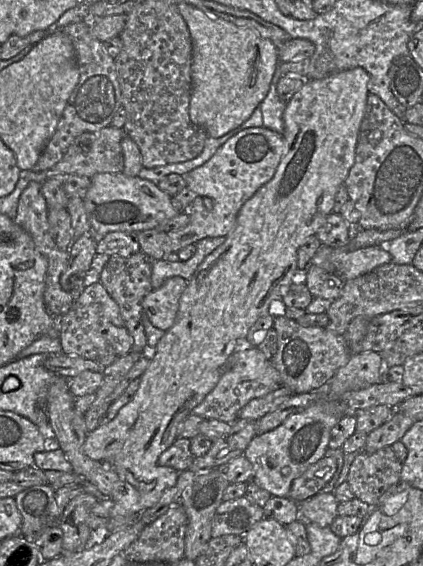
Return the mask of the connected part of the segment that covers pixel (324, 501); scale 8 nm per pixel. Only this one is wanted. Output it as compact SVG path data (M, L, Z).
M332 492L318 493L301 502L297 502L299 520L330 527L336 516L339 502Z

